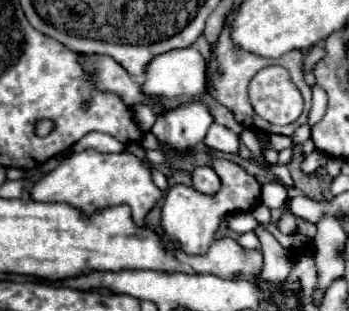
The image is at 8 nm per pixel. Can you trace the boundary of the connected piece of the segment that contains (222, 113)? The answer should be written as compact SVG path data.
M207 92L203 94L203 100L211 106L211 112L215 114L215 122L217 124L223 124L223 126L227 126L229 130L233 130L235 134L241 134L243 130L245 130L245 126L241 124L241 122L235 122L235 118L233 118L233 114L231 114L231 110L227 110L227 108L223 108L223 106L219 106Z

